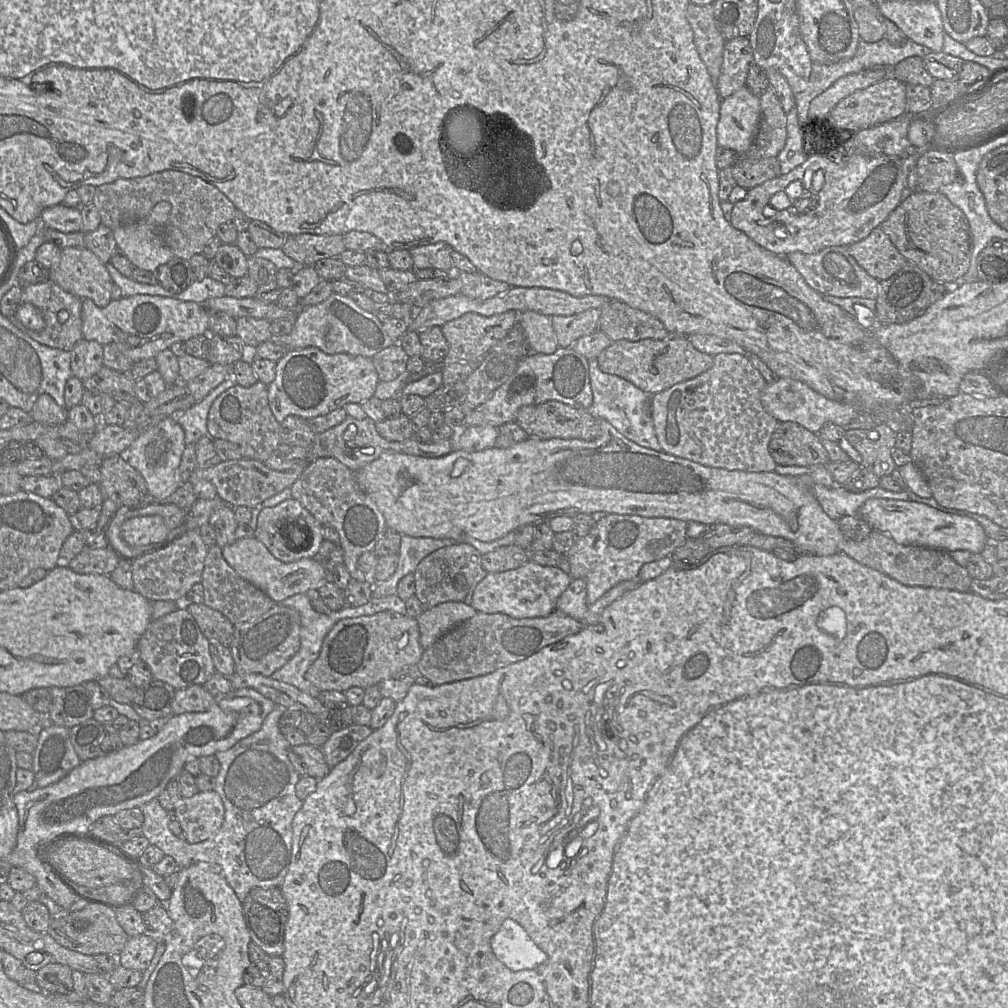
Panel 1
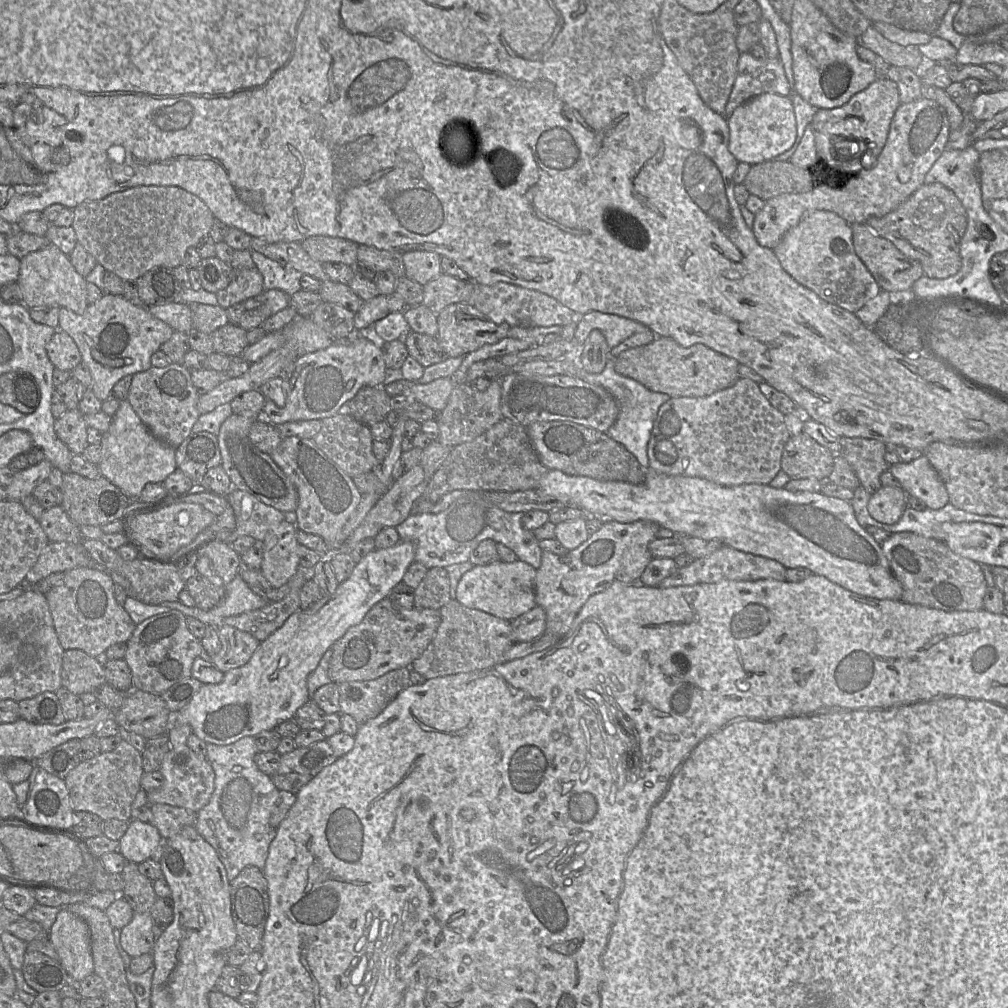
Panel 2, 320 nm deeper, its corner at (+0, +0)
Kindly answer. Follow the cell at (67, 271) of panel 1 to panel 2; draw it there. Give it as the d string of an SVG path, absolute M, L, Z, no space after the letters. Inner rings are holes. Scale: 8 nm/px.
M51 244L20 259L17 283L21 289L21 303L28 309L58 306L83 314L89 305L88 282L75 270L69 256Z

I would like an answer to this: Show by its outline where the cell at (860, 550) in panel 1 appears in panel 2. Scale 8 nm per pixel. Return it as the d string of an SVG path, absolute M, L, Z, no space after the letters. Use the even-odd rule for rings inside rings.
M913 532L891 534L882 544L891 571L902 586L903 602L945 612L984 609L988 588L983 567L953 552L945 542Z

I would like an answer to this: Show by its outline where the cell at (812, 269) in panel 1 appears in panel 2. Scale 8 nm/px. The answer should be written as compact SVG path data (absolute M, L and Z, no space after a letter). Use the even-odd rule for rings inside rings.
M815 210L806 213L772 251L782 268L799 284L849 312L857 312L881 291L855 252L851 225L834 212Z

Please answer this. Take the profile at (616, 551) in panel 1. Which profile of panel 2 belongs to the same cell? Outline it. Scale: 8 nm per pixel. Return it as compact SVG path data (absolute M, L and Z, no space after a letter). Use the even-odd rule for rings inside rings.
M603 520L601 528L585 542L564 556L550 551L542 551L541 565L536 570L535 600L546 613L546 630L544 633L563 637L571 628L575 617L590 596L602 592L614 582L638 583L639 578L649 562L654 558L649 551L649 544L656 538L660 526L654 522L639 520L620 523Z

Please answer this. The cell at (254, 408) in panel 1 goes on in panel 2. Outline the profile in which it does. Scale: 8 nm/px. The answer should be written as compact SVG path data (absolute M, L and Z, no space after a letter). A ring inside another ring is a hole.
M232 413L221 425L217 440L221 454L221 466L229 476L232 487L253 495L266 505L281 512L295 511L297 491L268 453L260 451L249 440L248 434L256 418Z

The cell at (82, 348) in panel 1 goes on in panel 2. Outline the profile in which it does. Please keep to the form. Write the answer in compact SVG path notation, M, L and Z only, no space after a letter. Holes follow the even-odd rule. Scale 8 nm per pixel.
M56 330L46 344L46 352L54 367L60 370L71 371L82 362L77 344L62 330Z

